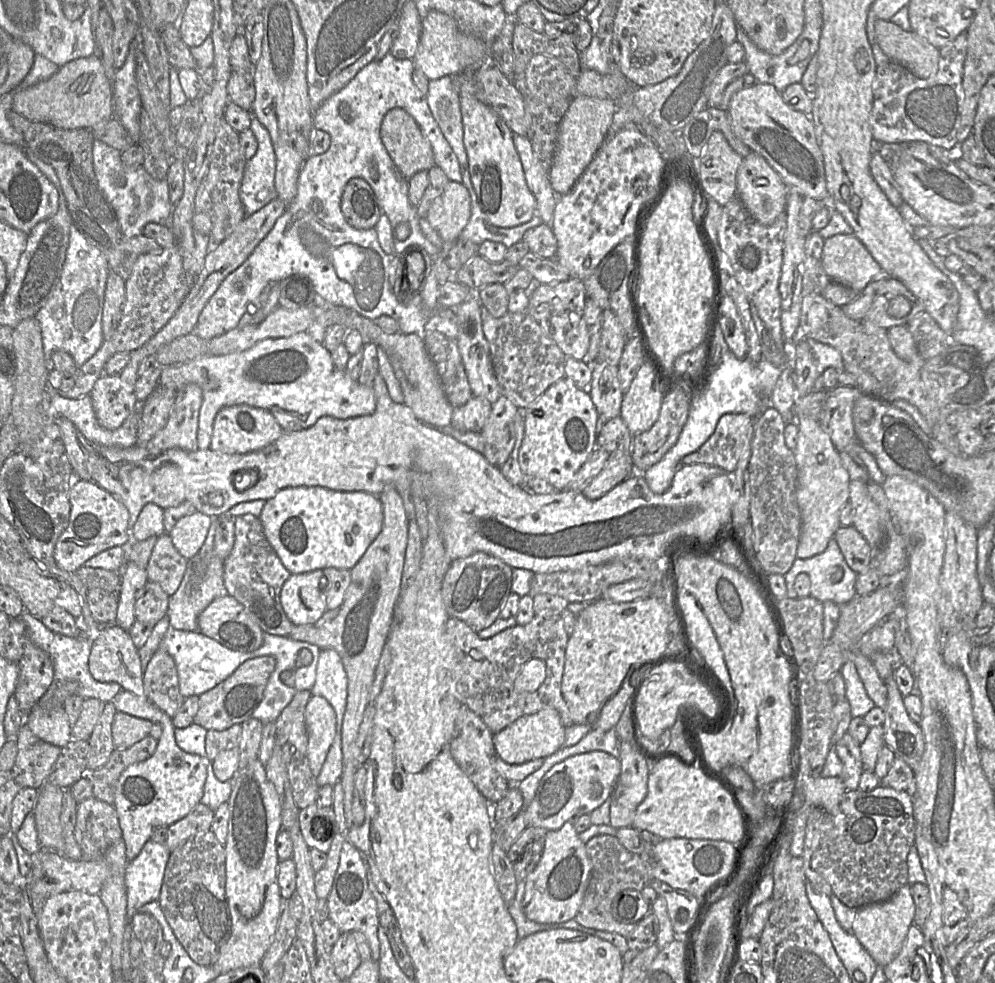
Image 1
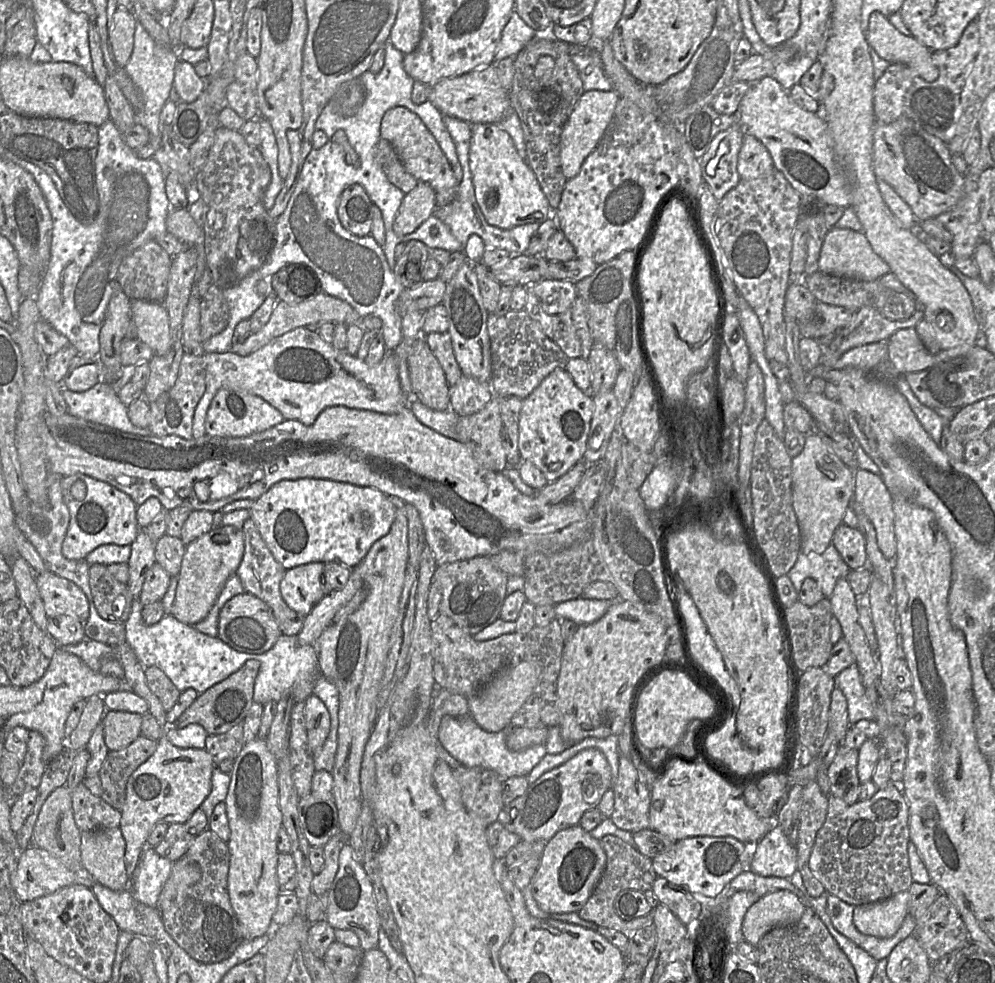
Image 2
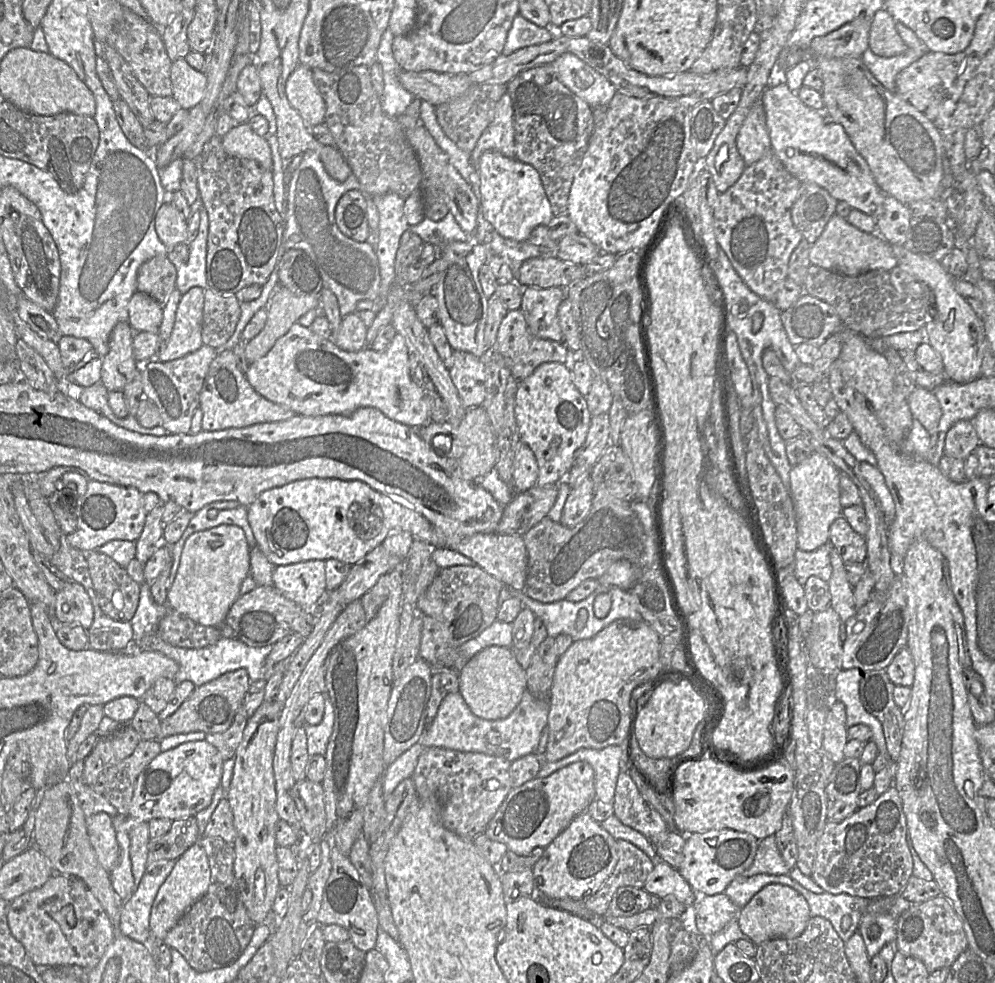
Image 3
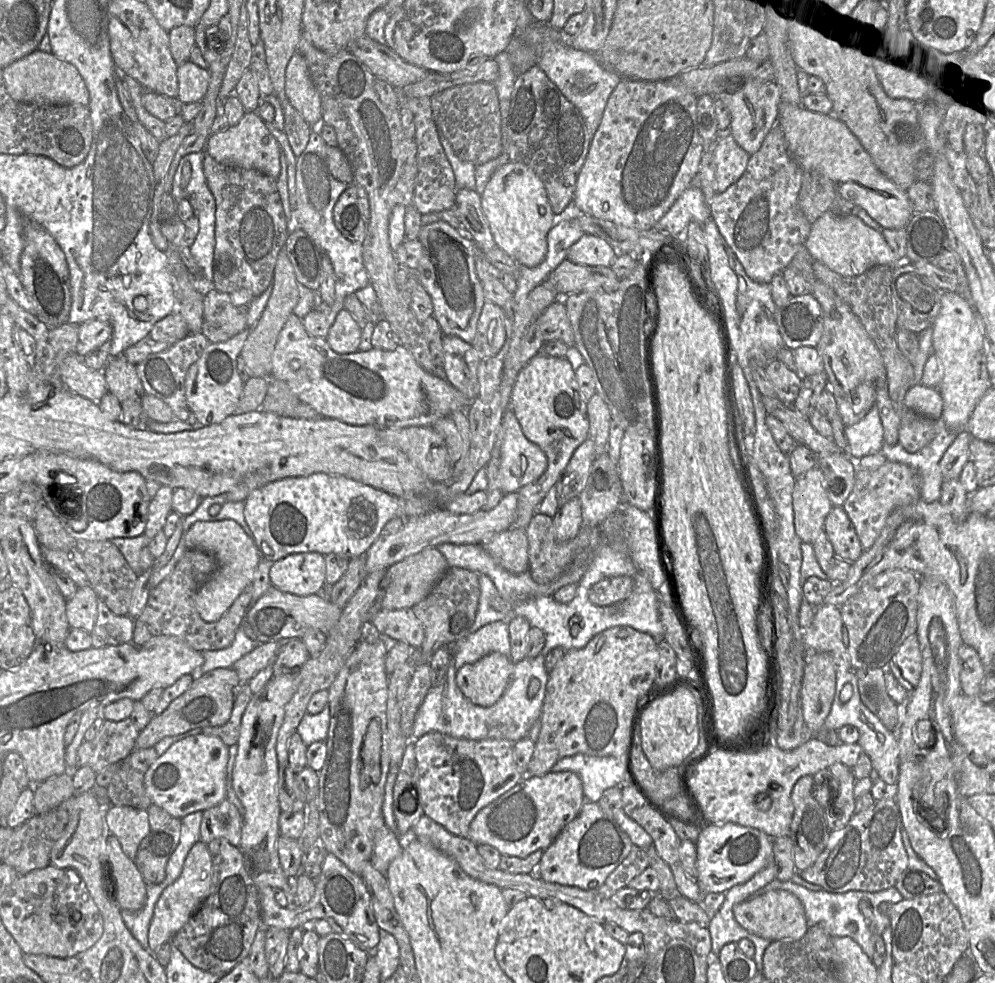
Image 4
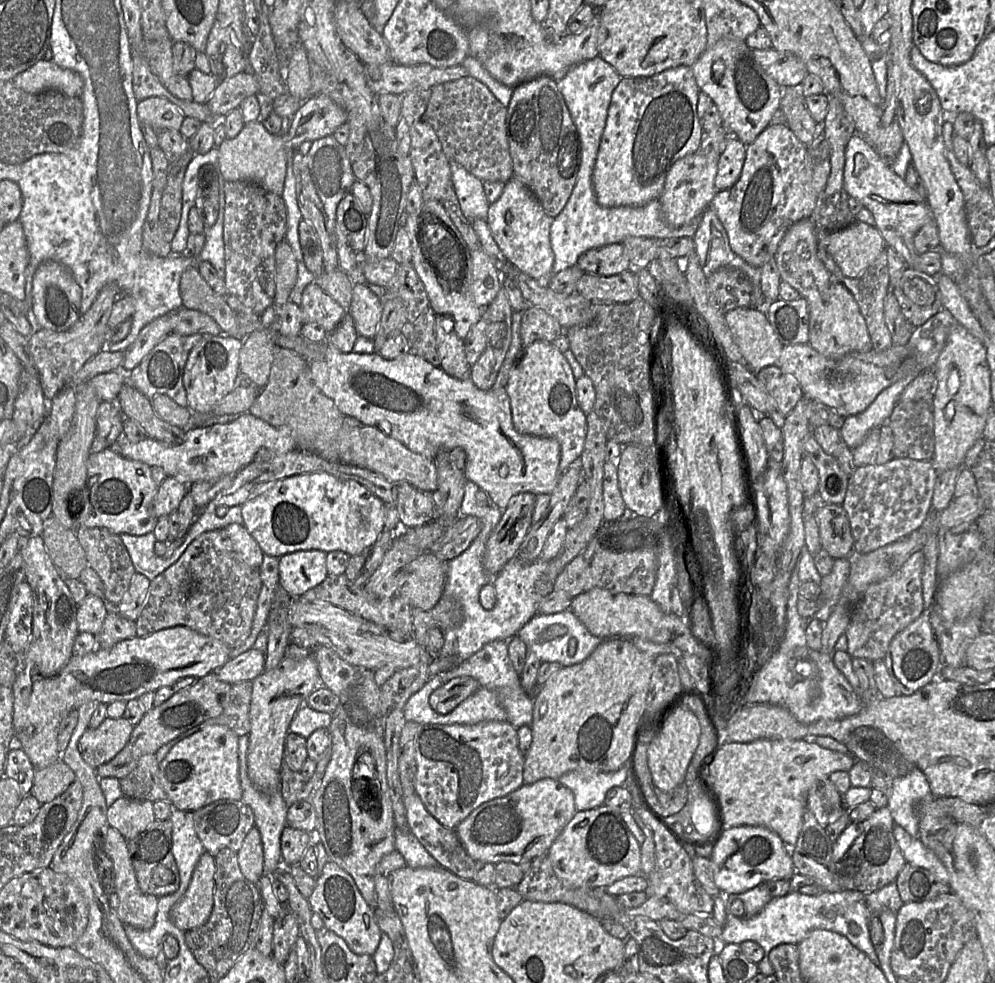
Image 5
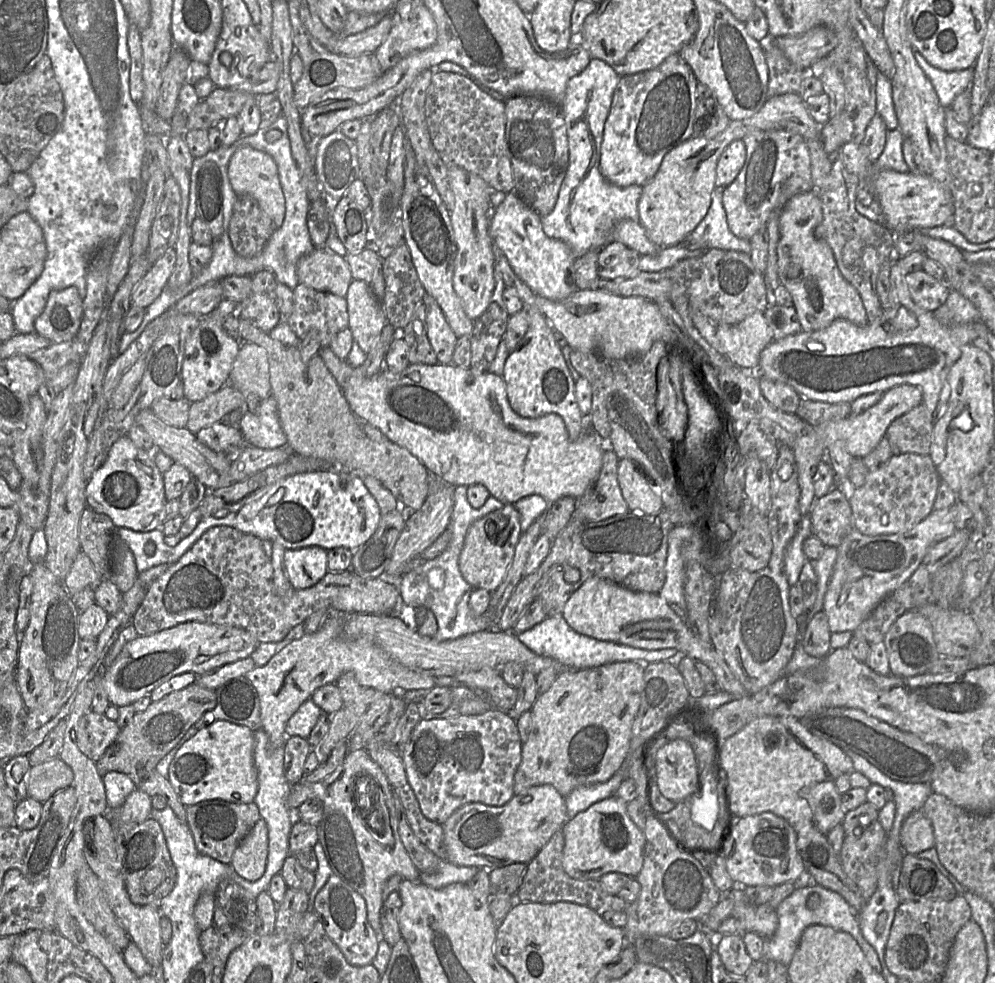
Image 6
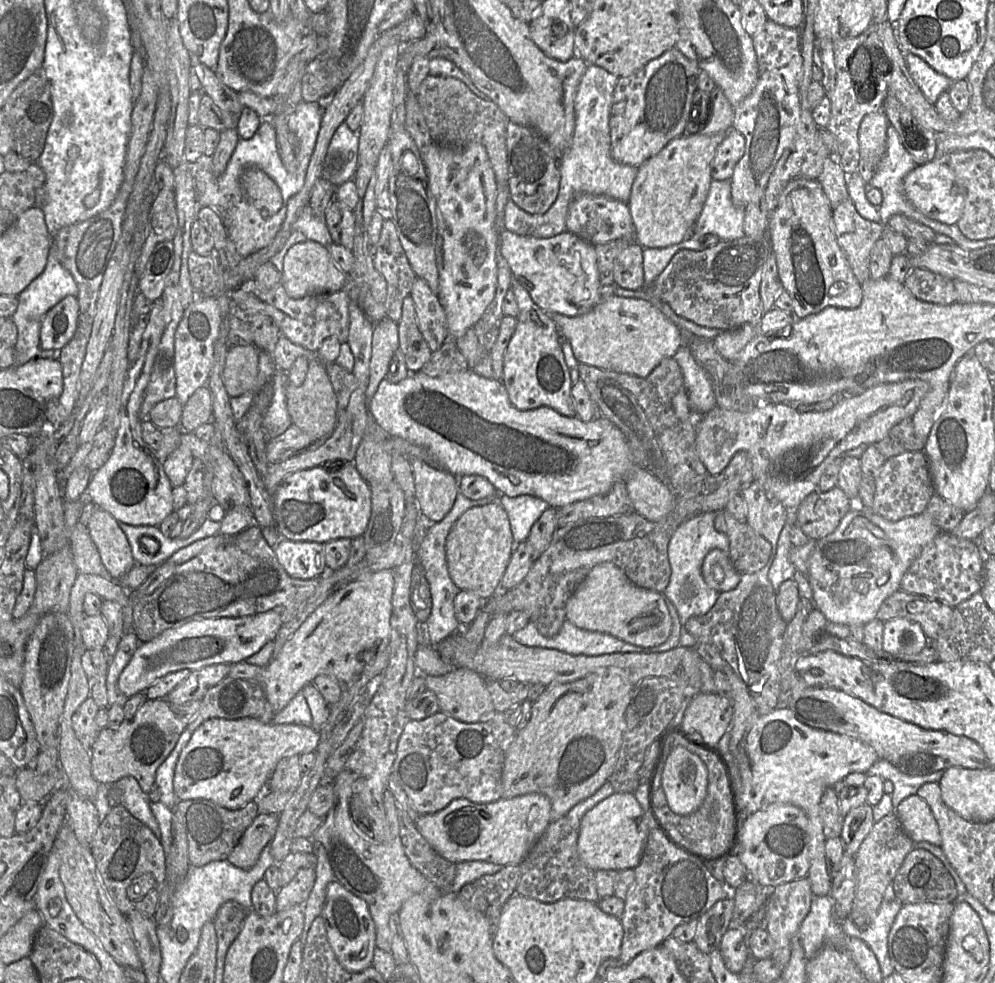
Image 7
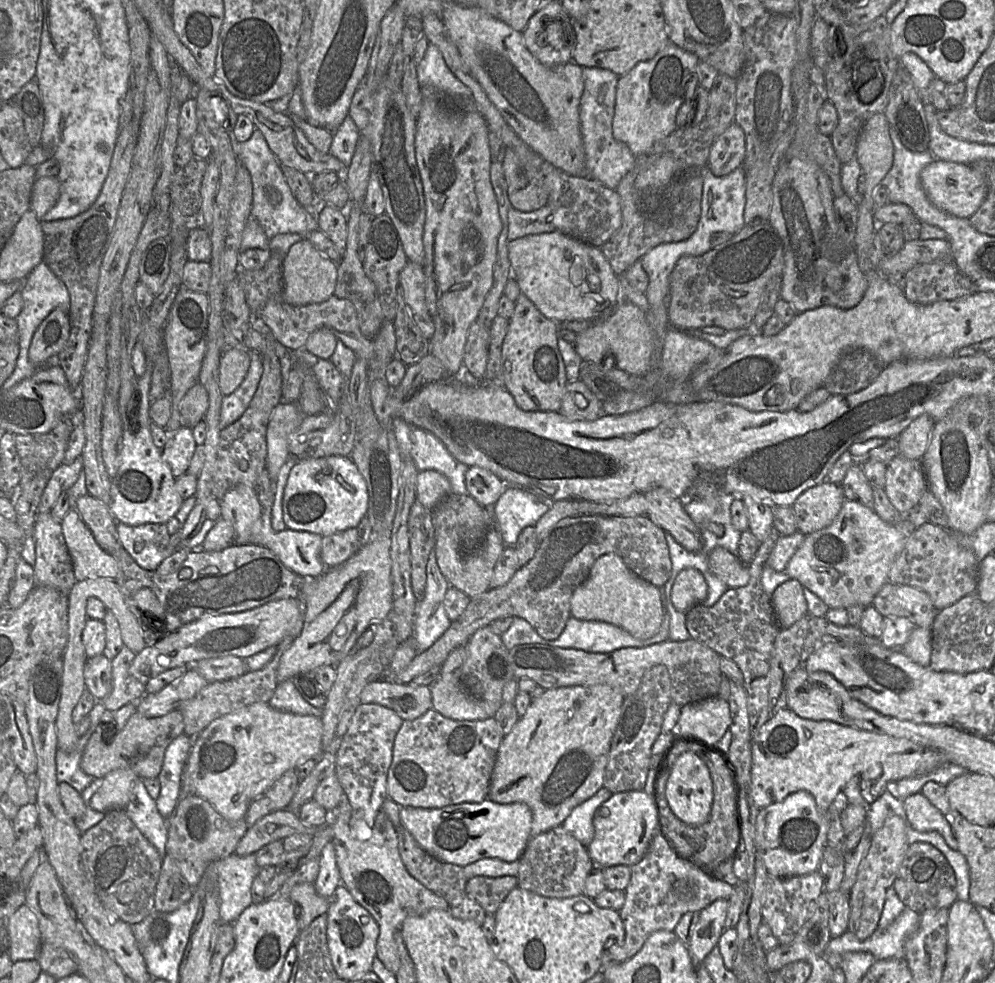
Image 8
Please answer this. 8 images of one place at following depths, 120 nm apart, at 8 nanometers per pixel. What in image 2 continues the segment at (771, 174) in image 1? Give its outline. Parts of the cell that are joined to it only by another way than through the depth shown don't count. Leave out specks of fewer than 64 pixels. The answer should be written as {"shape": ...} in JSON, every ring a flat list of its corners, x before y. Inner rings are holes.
{"shape":[[746,133,738,154,737,170,741,179,751,180,770,175,774,170,772,157,765,145]]}

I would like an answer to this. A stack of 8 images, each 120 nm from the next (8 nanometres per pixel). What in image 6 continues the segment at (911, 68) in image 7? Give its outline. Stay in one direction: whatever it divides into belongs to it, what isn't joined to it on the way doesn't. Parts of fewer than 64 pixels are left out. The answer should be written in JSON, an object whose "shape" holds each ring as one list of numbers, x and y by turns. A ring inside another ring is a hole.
{"shape":[[914,50,914,58,930,80,944,109,951,107,957,95,968,88,972,89,974,66,960,71,943,71,929,64,916,50]]}

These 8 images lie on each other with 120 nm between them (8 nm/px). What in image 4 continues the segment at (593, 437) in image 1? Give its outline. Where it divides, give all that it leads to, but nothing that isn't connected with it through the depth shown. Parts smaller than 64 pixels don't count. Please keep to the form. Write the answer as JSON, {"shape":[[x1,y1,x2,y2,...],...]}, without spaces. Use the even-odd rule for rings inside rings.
{"shape":[[539,352,520,371,509,409,514,412,525,437,537,445,548,460,544,474,517,492,517,513,513,527,526,529,533,516,538,513,538,507,548,491,556,486,575,450,589,436,587,402,582,397,575,371,569,361]]}

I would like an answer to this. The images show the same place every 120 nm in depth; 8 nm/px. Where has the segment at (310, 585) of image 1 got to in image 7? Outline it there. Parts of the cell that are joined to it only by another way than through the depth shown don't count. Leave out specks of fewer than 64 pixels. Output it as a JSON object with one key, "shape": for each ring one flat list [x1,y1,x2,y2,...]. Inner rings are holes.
{"shape":[[282,538,272,548,278,562,292,578,319,578,327,571,322,543]]}

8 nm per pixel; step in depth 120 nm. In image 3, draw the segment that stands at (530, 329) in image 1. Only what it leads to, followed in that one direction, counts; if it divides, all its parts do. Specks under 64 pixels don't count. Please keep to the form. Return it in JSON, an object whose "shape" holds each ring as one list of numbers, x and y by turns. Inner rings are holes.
{"shape":[[521,308,508,310,500,324,493,349,502,355,512,377,517,381,522,381,530,376,543,363,559,362,564,364,568,360,568,348,563,342,538,338,530,332]]}

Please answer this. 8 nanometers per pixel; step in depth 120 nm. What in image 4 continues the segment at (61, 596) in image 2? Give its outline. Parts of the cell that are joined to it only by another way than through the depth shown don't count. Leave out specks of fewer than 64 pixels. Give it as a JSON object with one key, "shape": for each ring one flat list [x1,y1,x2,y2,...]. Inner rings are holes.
{"shape":[[90,585,78,587,74,596,67,599,66,615,70,628,78,628,91,632,97,620,98,596]]}

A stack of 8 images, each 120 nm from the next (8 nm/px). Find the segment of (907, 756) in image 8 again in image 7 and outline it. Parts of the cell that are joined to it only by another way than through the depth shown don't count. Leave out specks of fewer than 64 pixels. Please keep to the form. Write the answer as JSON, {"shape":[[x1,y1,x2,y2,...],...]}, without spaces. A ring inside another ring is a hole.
{"shape":[[726,666,721,671,726,673,733,694,733,719,728,729,729,751,736,760,741,778,739,806,747,815,774,803,791,804,804,811,810,833,810,865,806,877,813,895,827,896,832,879,827,873,826,838,819,815,822,794,827,787,832,787,848,774,866,774,880,758,871,746,859,739,802,723,786,705,780,705,768,714,760,714,754,699,733,670]]}

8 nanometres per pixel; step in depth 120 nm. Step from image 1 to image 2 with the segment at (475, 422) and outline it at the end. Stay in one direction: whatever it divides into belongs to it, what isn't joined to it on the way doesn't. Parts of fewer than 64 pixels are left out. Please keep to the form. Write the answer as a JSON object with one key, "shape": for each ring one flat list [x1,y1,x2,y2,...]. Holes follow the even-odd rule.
{"shape":[[462,374,458,382,450,386,450,409,459,417,481,411,495,396,490,384]]}

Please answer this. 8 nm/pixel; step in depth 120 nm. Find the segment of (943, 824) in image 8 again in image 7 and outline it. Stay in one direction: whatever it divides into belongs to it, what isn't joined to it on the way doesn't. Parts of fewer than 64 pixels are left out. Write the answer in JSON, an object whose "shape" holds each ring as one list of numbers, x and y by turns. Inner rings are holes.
{"shape":[[918,794,909,796,899,804,897,817,913,842,925,841,941,847,937,821,929,805]]}

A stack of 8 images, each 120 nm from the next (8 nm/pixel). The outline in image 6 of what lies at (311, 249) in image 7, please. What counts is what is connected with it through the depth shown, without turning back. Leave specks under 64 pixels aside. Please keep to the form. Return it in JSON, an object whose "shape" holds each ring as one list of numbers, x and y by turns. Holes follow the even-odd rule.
{"shape":[[325,247,315,248,303,255,296,264,296,273,300,284,304,284,314,290,329,292,340,297,346,297,348,287,352,281,350,268,344,257]]}

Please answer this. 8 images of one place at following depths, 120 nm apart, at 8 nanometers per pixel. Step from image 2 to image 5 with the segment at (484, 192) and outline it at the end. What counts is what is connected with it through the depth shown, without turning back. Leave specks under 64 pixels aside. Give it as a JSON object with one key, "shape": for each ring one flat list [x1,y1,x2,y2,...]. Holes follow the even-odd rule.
{"shape":[[513,177,505,183,501,196,489,205,486,220,492,237,509,262,536,280,548,280,553,275,554,252,550,242,550,227,553,218,545,213,537,198,519,179]]}

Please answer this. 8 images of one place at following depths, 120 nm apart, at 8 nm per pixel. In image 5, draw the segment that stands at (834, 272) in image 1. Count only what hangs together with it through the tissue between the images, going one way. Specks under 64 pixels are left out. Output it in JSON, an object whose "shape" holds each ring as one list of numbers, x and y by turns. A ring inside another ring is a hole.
{"shape":[[855,220,847,227,820,234,820,245,847,278,857,278,886,249,876,227]]}

